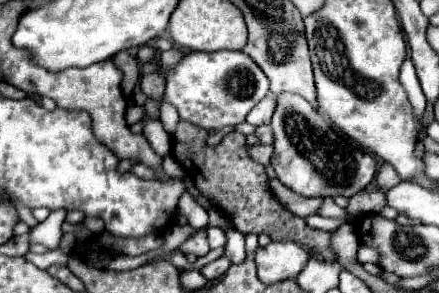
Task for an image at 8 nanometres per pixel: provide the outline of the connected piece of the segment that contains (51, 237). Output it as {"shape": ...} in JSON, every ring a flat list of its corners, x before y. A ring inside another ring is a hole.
{"shape":[[54,210,44,222,40,222,36,228,30,232,30,244,42,244,48,250,58,248,58,242,62,238,62,222,64,222,66,212,64,210]]}

